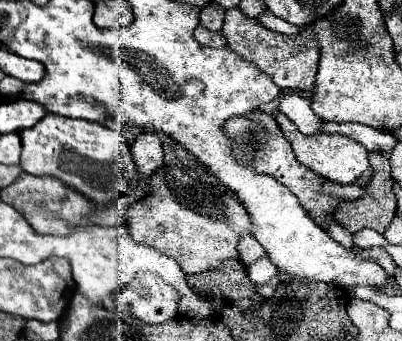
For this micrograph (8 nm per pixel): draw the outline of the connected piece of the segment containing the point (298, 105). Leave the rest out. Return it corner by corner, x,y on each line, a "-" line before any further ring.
286,95
280,101
280,111
290,117
290,121
296,125
305,135
316,134
322,127
322,119
314,113
312,103
300,95

